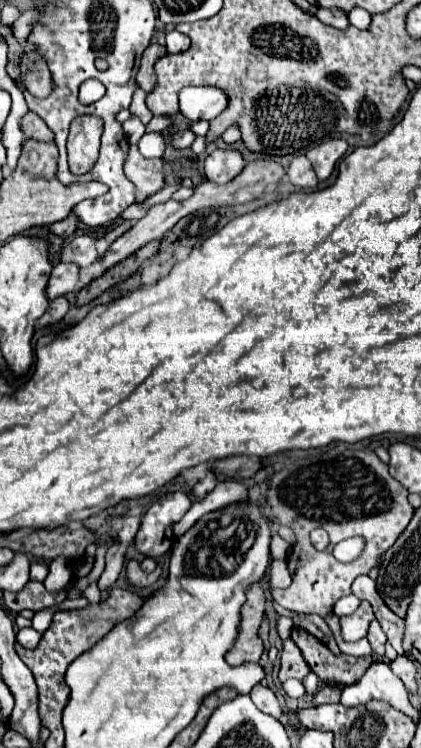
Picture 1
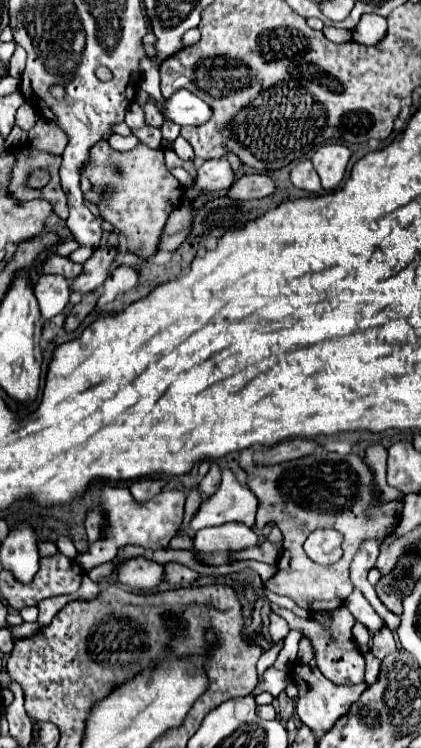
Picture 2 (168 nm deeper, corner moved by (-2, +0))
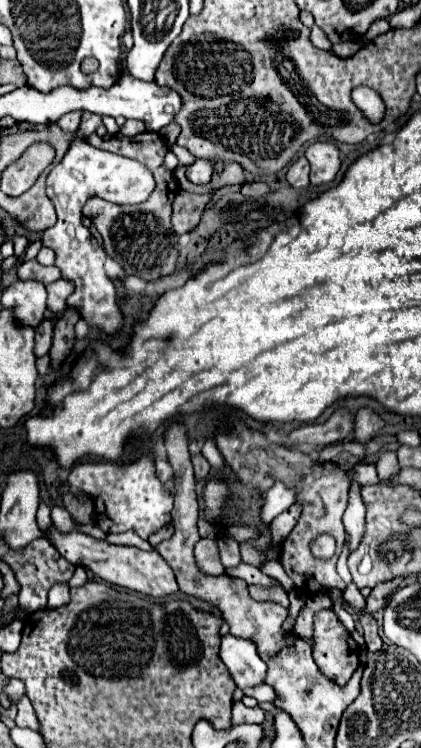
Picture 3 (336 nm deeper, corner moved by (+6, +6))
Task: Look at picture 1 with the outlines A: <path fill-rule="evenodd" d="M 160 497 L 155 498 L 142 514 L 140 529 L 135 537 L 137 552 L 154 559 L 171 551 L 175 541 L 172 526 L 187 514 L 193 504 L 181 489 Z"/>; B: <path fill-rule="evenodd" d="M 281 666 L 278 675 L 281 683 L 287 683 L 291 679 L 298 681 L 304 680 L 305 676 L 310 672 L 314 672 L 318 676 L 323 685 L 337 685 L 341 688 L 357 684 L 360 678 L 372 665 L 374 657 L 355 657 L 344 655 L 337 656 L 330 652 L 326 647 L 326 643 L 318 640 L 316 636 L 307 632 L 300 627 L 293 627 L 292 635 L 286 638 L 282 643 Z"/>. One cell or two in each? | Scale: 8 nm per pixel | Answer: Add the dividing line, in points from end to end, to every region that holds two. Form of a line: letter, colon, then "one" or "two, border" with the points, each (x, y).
A: one
B: two, border (291, 636), (291, 640), (301, 652), (310, 670)

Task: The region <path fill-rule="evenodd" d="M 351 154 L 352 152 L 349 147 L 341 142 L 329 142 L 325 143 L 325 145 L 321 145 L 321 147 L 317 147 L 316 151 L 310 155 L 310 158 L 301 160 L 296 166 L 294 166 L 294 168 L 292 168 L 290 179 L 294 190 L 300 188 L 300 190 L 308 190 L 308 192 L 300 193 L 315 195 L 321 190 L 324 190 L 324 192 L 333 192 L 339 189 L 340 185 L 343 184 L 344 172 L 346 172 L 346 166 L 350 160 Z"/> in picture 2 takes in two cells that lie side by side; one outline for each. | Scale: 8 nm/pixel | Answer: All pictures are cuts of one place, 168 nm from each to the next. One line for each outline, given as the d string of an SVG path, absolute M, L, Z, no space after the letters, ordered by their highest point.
M329 142L317 147L310 155L324 192L333 192L343 184L344 172L351 154L347 145L341 142Z
M310 158L301 160L294 168L292 168L290 179L294 190L297 188L300 188L300 190L308 190L308 192L300 193L315 195L323 190L321 180L318 177Z

